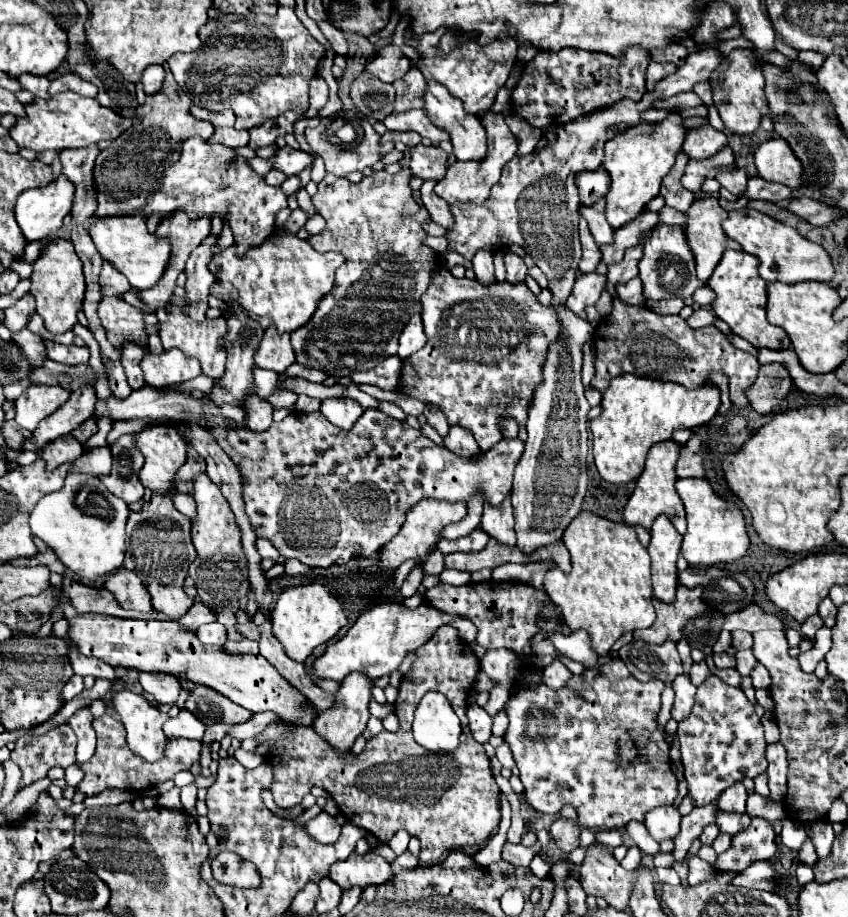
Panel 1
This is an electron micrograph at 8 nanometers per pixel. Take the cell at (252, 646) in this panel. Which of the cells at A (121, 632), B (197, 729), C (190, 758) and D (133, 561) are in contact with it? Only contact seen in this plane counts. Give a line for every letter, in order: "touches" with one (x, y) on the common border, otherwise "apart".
A: touches (240, 653)
B: apart
C: apart
D: touches (194, 547)

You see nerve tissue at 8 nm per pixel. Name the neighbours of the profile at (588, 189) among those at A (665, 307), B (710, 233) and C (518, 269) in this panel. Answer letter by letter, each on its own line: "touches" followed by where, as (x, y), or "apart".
A: apart
B: apart
C: apart

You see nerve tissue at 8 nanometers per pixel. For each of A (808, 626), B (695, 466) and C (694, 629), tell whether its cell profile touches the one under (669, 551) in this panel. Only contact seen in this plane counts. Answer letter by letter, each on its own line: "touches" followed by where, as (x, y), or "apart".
A: apart
B: apart
C: touches (671, 601)

